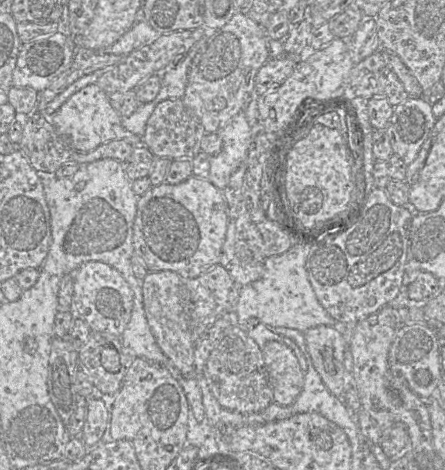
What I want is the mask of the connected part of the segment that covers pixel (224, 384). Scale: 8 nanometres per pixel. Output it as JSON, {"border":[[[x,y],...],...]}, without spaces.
{"border":[[[237,325],[226,329],[220,335],[206,361],[203,376],[219,405],[229,411],[255,414],[264,411],[274,402],[263,351]]]}

